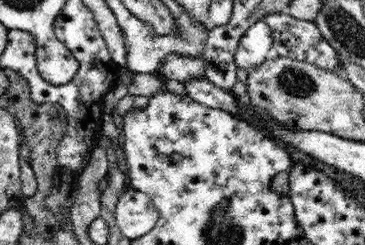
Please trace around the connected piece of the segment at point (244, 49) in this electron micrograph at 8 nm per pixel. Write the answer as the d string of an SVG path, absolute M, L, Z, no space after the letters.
M264 20L253 22L238 41L234 53L238 68L247 71L260 67L273 54L273 33Z

